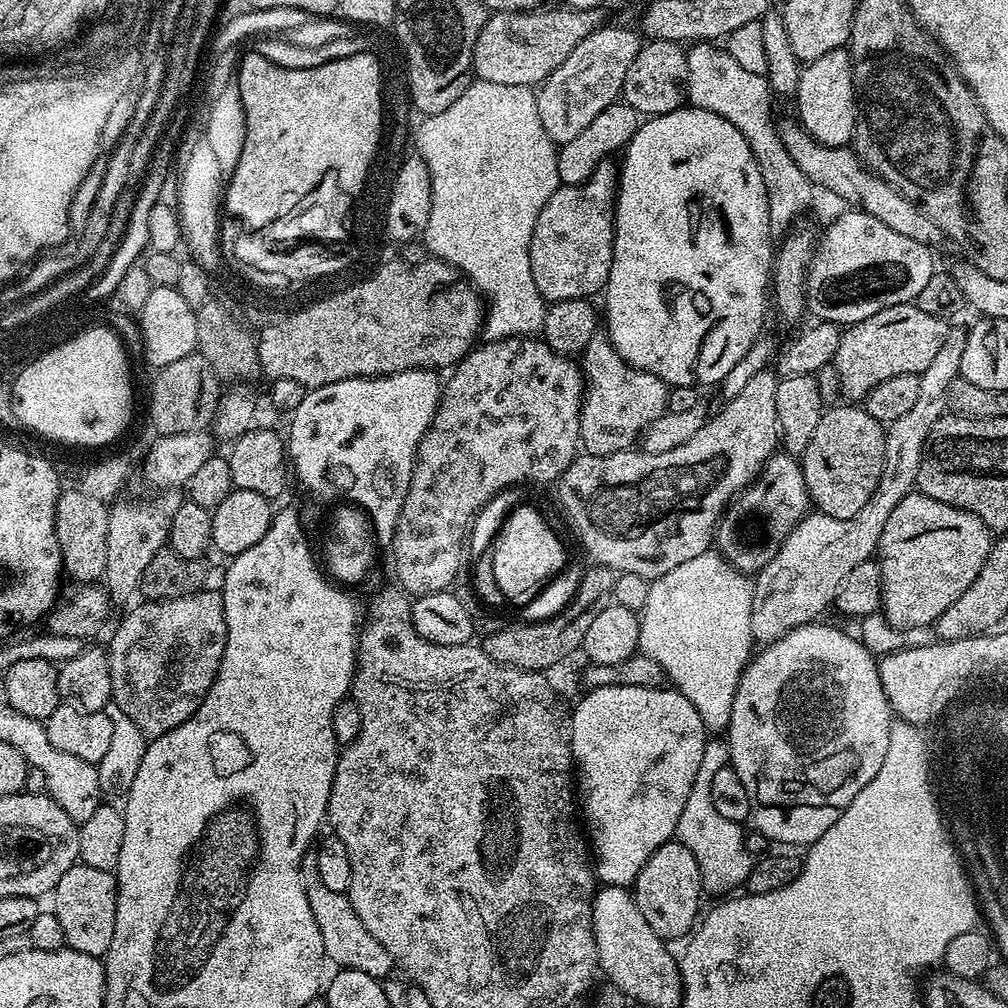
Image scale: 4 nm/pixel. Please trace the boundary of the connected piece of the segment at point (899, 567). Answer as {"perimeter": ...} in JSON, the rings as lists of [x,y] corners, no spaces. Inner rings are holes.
{"perimeter":[[[913,490],[894,506],[875,555],[881,570],[880,608],[891,629],[924,628],[936,620],[978,578],[986,558],[994,550],[993,533],[974,514],[946,506],[925,492]]]}

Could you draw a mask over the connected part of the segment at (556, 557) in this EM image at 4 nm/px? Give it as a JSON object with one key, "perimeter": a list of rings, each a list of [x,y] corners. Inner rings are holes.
{"perimeter":[[[536,508],[514,509],[508,521],[501,526],[496,541],[490,545],[490,551],[498,590],[502,590],[505,601],[513,600],[517,606],[531,602],[566,564],[563,542],[556,537],[555,530],[544,521],[543,514]]]}

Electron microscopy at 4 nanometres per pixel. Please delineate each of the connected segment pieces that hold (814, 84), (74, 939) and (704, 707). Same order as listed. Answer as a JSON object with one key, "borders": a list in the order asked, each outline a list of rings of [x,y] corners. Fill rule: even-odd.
{"borders":[[[[847,47],[830,50],[830,54],[822,54],[822,58],[807,61],[801,67],[798,78],[794,95],[795,115],[812,139],[831,148],[845,147],[853,139],[856,130],[858,97],[852,77],[852,62],[852,53]]],[[[77,862],[70,870],[66,870],[66,874],[62,874],[62,878],[58,878],[58,886],[54,889],[55,896],[54,911],[58,922],[62,922],[65,945],[82,954],[103,958],[110,950],[110,941],[114,938],[115,875]]],[[[709,550],[651,581],[650,598],[646,598],[646,606],[639,613],[639,651],[662,666],[671,687],[696,707],[698,718],[702,718],[705,729],[712,734],[727,729],[736,686],[754,652],[752,590],[753,585],[745,573],[732,567],[719,551]]]]}

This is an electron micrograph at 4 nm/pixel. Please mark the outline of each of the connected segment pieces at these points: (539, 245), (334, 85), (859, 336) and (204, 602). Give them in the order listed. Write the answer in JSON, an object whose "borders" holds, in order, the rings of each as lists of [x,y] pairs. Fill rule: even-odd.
{"borders":[[[[604,159],[590,174],[587,181],[576,187],[561,186],[542,206],[542,214],[534,222],[530,238],[530,270],[534,286],[542,294],[545,302],[569,300],[570,298],[595,297],[605,291],[610,266],[612,265],[612,247],[616,237],[616,194],[618,191],[618,168],[611,159]]],[[[248,50],[248,53],[240,60],[240,73],[235,73],[234,80],[239,87],[241,106],[244,109],[245,136],[242,146],[241,156],[237,160],[235,167],[231,169],[232,181],[227,181],[226,191],[222,200],[226,205],[226,212],[232,216],[237,216],[241,220],[243,227],[248,230],[264,230],[268,224],[273,223],[280,215],[286,214],[300,198],[308,192],[312,192],[319,185],[322,174],[334,166],[349,167],[355,165],[357,169],[364,170],[373,163],[372,155],[377,155],[382,144],[382,132],[380,134],[380,123],[386,120],[386,113],[382,103],[382,81],[380,82],[380,64],[371,56],[368,50],[350,54],[348,57],[340,57],[337,60],[326,62],[325,65],[314,66],[313,69],[284,69],[268,61],[262,54]]],[[[915,303],[890,306],[862,322],[845,327],[838,342],[834,361],[834,367],[840,379],[841,393],[849,401],[860,402],[870,390],[874,390],[874,386],[878,386],[878,382],[886,382],[886,378],[895,378],[898,374],[919,376],[926,370],[926,366],[930,366],[930,362],[934,362],[938,350],[942,350],[948,331],[950,331],[949,321],[933,318],[930,314],[918,310]]],[[[201,590],[195,592],[193,596],[183,596],[182,598],[140,602],[140,605],[138,605],[133,612],[125,614],[124,621],[117,626],[116,633],[112,636],[112,641],[106,644],[108,665],[110,666],[110,686],[112,687],[111,703],[120,705],[122,714],[126,714],[126,718],[130,718],[130,722],[134,722],[134,726],[138,726],[138,730],[142,730],[142,734],[146,738],[165,736],[170,730],[182,726],[182,722],[186,722],[196,713],[198,706],[206,698],[206,694],[218,674],[220,663],[226,650],[226,634],[228,633],[226,630],[226,614],[224,613],[224,597],[219,591],[208,591],[209,590]]]]}

